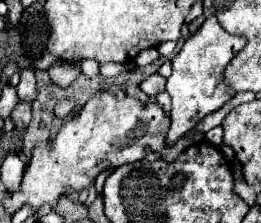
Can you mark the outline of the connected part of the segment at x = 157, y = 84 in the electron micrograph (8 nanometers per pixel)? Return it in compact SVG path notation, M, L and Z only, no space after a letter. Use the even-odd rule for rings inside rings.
M155 73L155 75L147 77L139 87L141 87L141 91L147 93L149 97L155 97L157 93L161 93L161 91L165 89L165 77L161 77L159 73Z

